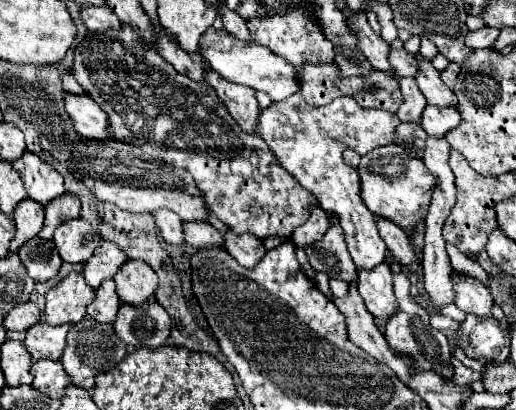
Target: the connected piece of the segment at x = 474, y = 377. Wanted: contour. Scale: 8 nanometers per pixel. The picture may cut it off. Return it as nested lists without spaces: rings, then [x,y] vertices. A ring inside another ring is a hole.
[[[453,356],[453,366],[455,366],[455,372],[457,372],[457,386],[467,384],[467,382],[477,382],[477,380],[481,380],[481,372],[475,372],[475,370],[463,366],[455,356]]]

